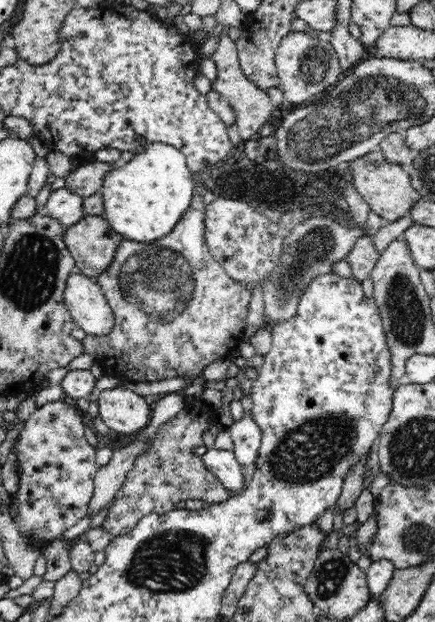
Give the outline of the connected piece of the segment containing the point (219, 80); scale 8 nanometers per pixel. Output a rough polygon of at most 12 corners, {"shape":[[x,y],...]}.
{"shape":[[223,30],[211,55],[214,93],[235,110],[243,140],[273,113],[269,95],[243,73],[236,42]]}

